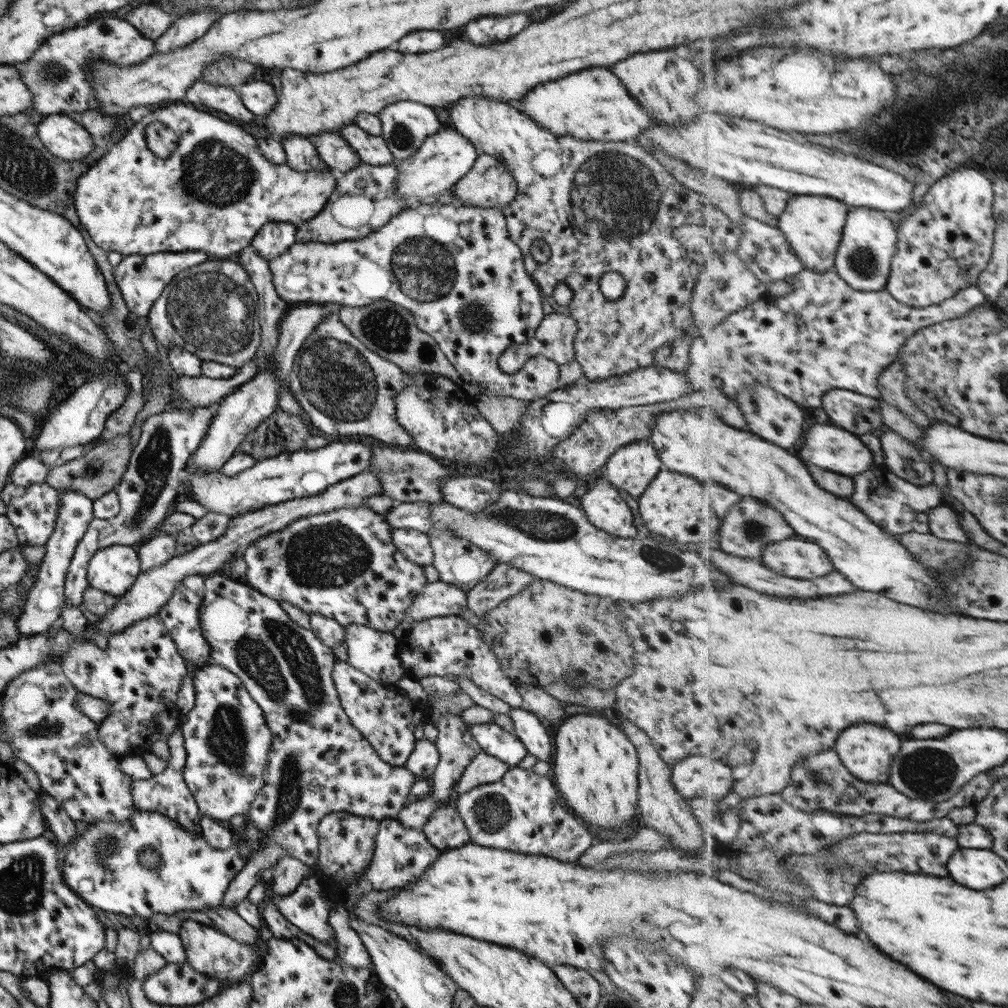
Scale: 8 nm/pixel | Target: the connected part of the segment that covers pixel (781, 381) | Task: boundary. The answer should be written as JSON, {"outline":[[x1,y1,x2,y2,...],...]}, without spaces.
{"outline":[[805,269,788,281,793,288,788,295,766,295,730,314,721,324,700,327,695,332,689,341,689,362,683,370,691,391,719,386,730,399,735,400,748,386,761,383,771,386,779,394,803,407,813,409,822,408,822,398,833,389,852,390,879,399,879,378,899,359,900,350,908,338,932,324,963,317,987,299,982,288,974,284,941,304,917,308,899,302,886,288,877,292,863,292,853,288,837,271,828,270,821,274]]}

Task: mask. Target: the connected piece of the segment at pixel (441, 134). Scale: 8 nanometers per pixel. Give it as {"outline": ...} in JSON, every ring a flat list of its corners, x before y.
{"outline":[[442,126,435,134,427,136,419,149,409,158,397,160,394,193,406,202,420,202,422,198,437,196,450,187,470,170,479,152,455,129]]}

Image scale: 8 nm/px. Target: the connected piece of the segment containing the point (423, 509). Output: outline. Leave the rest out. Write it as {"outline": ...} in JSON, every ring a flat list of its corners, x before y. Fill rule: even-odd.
{"outline":[[394,500,391,502,389,512,382,516,391,531,396,528,412,528,427,533,432,528,431,513,427,509,427,504,419,506]]}

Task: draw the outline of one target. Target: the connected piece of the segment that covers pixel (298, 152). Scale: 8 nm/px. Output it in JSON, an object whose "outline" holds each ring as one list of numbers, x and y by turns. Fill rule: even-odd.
{"outline":[[290,134,286,138,280,138,279,142,285,153,285,164,291,170,309,172,327,167,319,158,310,138]]}

